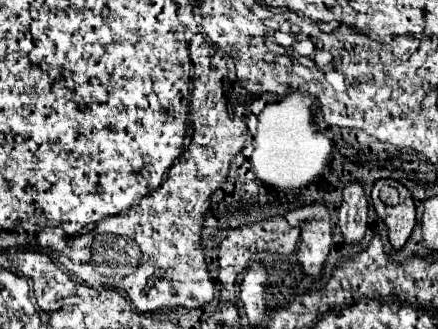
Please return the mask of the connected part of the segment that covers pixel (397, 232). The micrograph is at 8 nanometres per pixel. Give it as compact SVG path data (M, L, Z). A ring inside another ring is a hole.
M379 180L375 182L373 186L373 192L371 192L371 198L373 198L373 208L379 216L379 220L387 226L387 234L389 234L389 242L395 250L401 250L403 244L407 242L407 238L411 236L413 232L413 226L415 226L415 204L413 204L413 198L411 198L411 192L401 186L399 182L393 182L393 180ZM381 186L395 186L397 192L399 192L399 204L389 208L387 204L381 202L379 198L379 190Z

